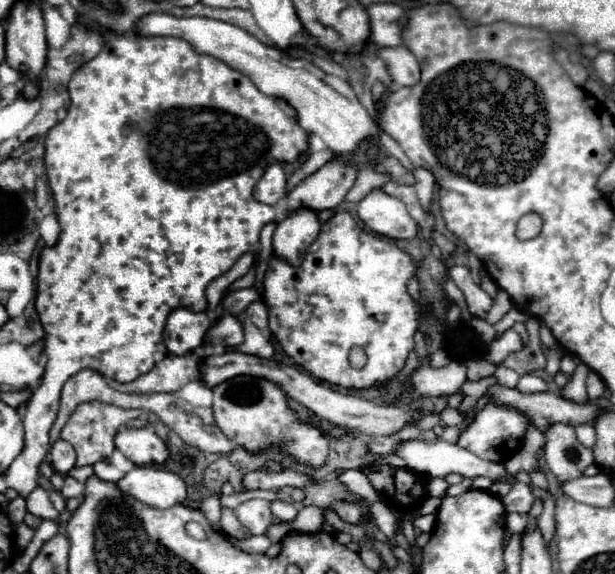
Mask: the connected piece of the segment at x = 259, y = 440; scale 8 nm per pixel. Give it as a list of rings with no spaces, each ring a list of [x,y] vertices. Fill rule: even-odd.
[[[235,376],[223,384],[217,384],[213,388],[213,416],[229,440],[255,456],[275,446],[281,448],[281,454],[291,456],[297,464],[321,468],[327,462],[327,436],[317,426],[301,422],[289,408],[285,392],[265,378]]]

